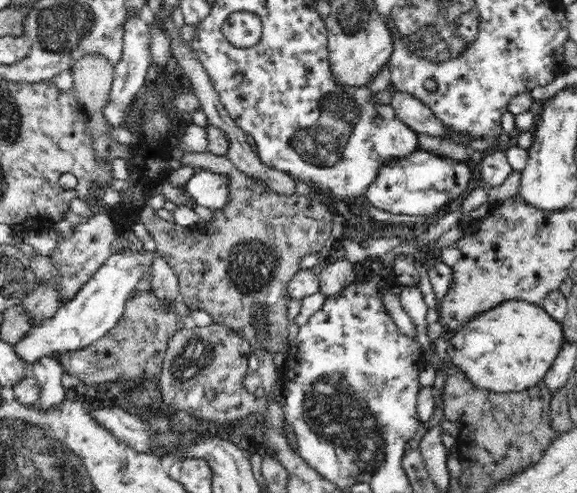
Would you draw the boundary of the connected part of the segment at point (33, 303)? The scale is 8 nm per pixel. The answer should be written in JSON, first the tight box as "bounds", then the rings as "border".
{"bounds":[21,280,61,328],"border":[[[54,280],[48,284],[38,282],[37,287],[24,297],[21,306],[34,322],[34,328],[51,319],[61,306],[60,291],[56,288]]]}

